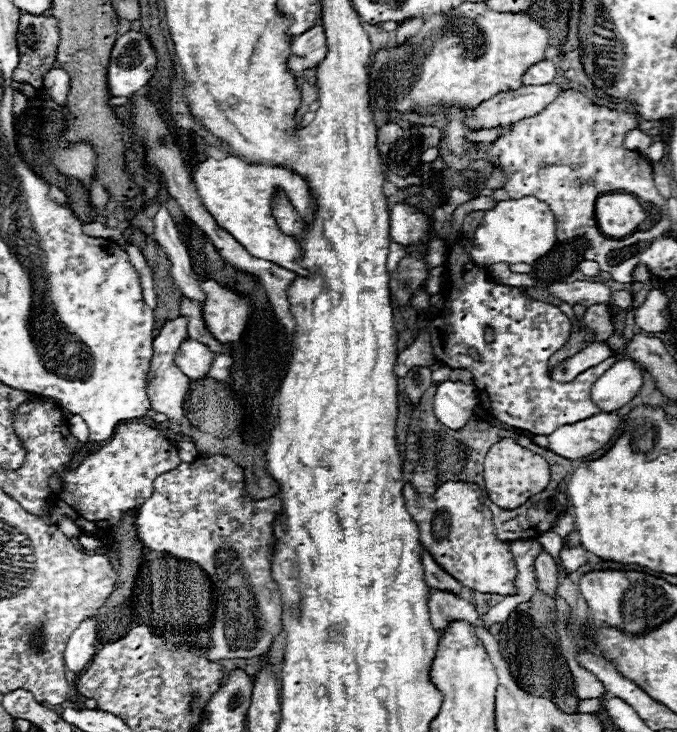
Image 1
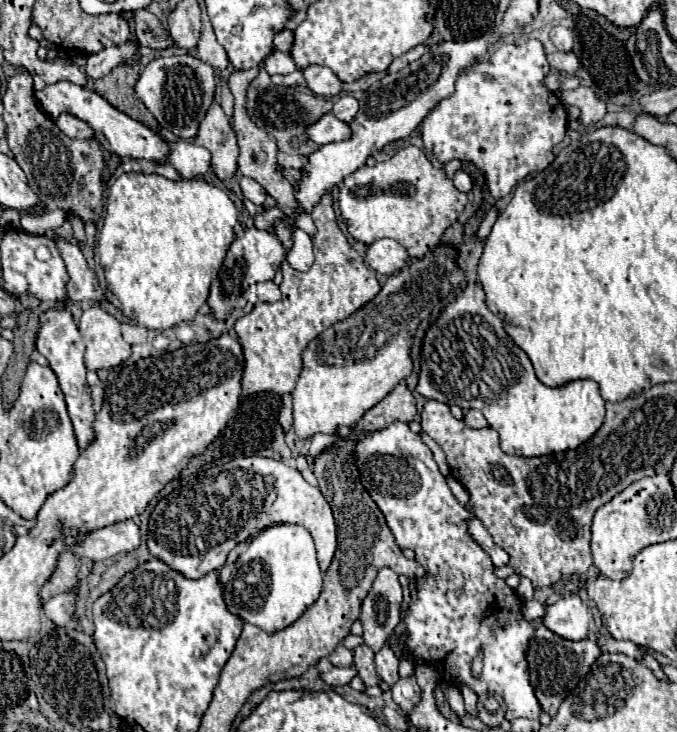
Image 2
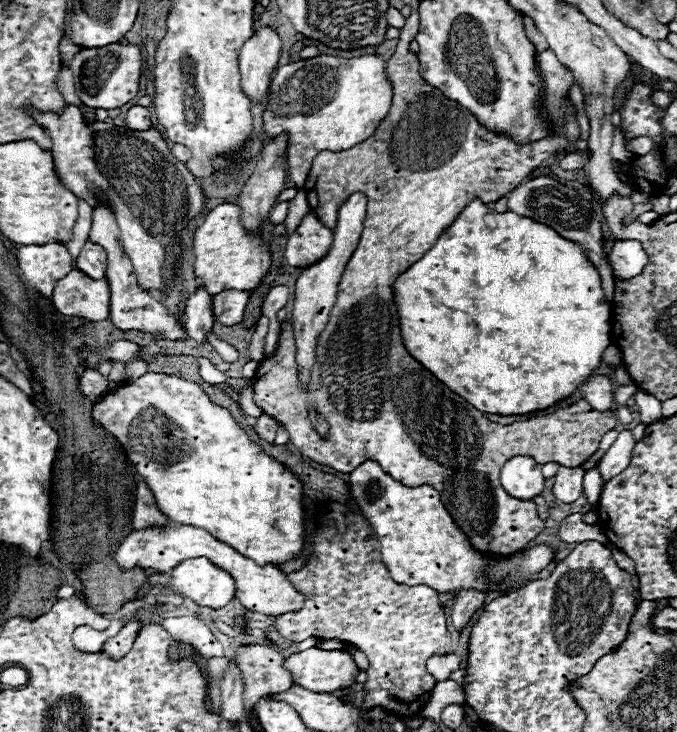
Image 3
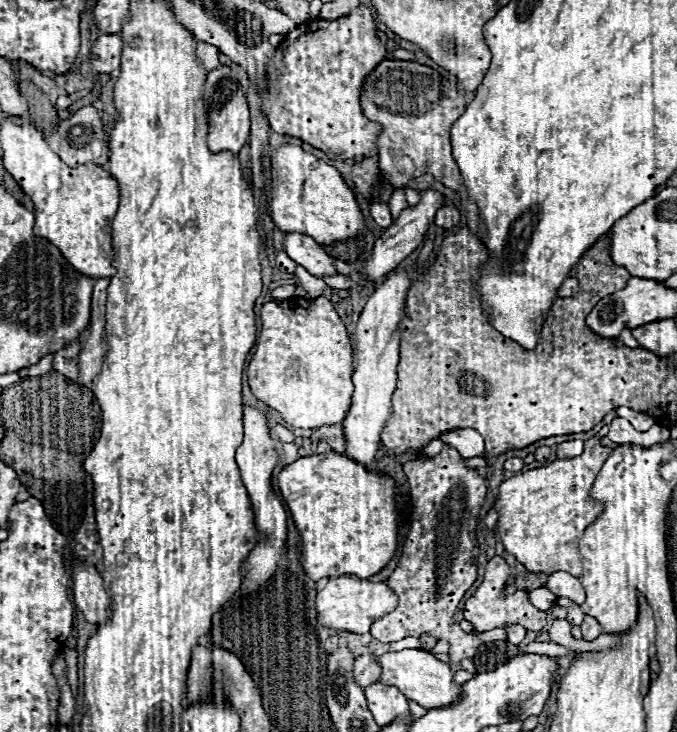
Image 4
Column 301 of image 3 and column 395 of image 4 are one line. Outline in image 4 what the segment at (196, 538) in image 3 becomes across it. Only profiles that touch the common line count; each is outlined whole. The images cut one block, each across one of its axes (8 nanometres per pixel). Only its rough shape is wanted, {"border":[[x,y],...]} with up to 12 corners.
{"border":[[332,578],[318,620],[364,634],[396,608],[386,582]]}

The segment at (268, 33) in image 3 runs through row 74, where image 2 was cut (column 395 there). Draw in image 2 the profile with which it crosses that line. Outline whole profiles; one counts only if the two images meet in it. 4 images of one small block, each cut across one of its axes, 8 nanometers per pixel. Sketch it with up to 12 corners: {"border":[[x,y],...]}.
{"border":[[392,238],[368,246],[368,266],[394,274],[408,264],[408,252]]}

